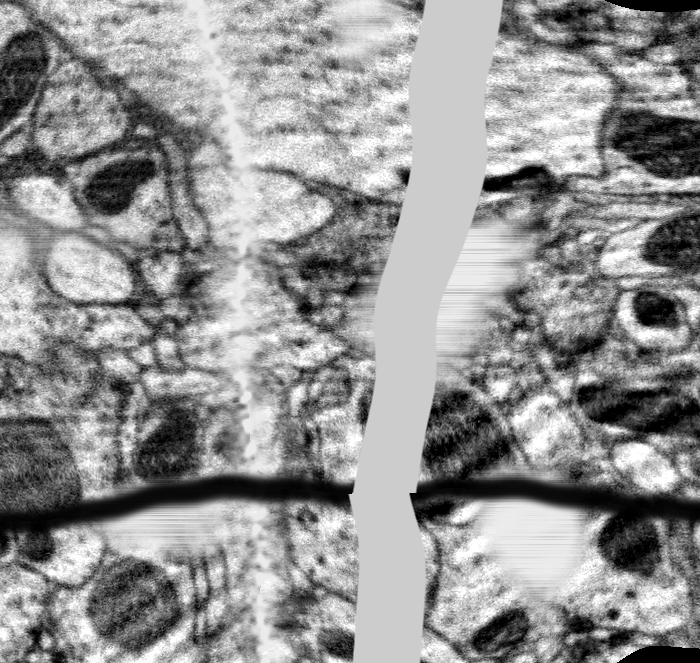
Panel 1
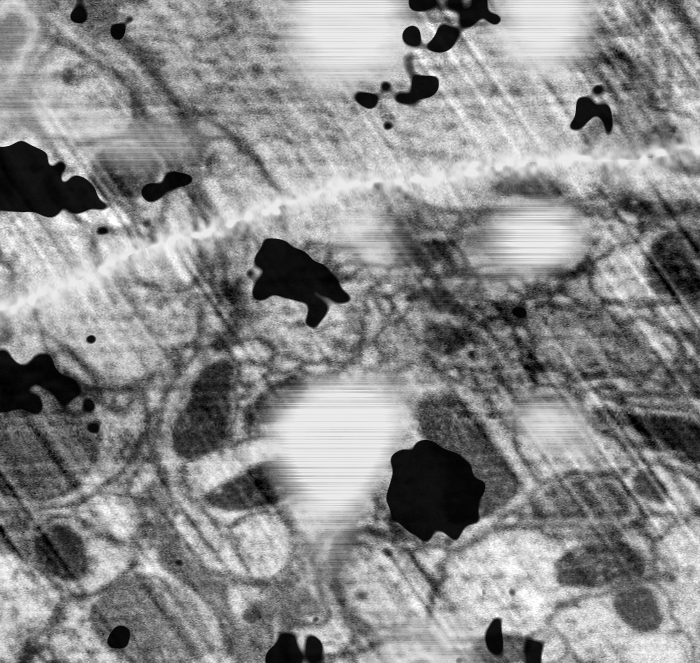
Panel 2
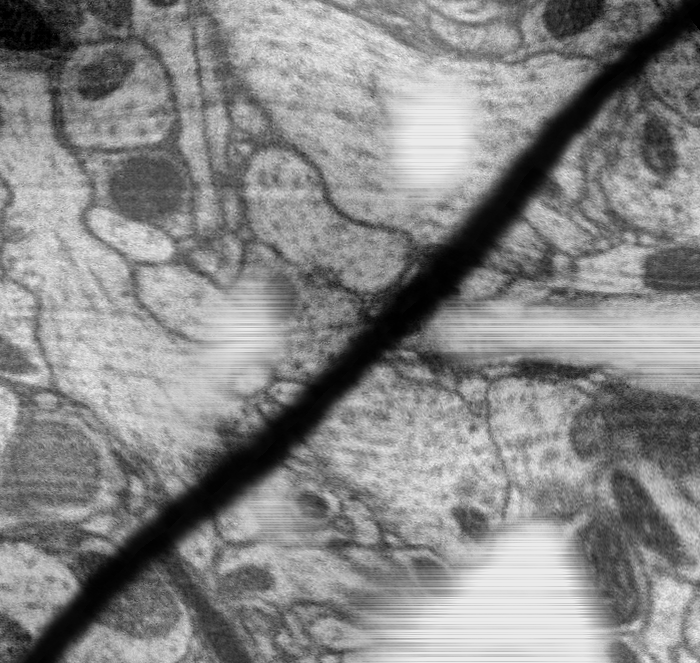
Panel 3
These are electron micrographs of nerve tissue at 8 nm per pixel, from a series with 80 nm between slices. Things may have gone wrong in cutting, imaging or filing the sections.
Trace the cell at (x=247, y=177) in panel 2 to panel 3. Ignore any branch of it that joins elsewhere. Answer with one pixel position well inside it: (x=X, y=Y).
(x=284, y=202)

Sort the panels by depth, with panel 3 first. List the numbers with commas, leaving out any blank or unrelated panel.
3, 2, 1

